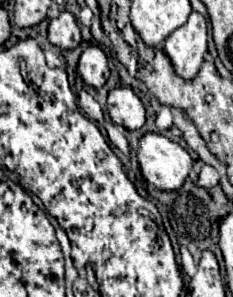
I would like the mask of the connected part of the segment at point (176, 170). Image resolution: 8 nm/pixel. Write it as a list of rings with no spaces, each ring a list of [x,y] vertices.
[[[154,132],[140,138],[138,162],[146,182],[160,190],[178,190],[192,170],[190,154],[180,144]]]

